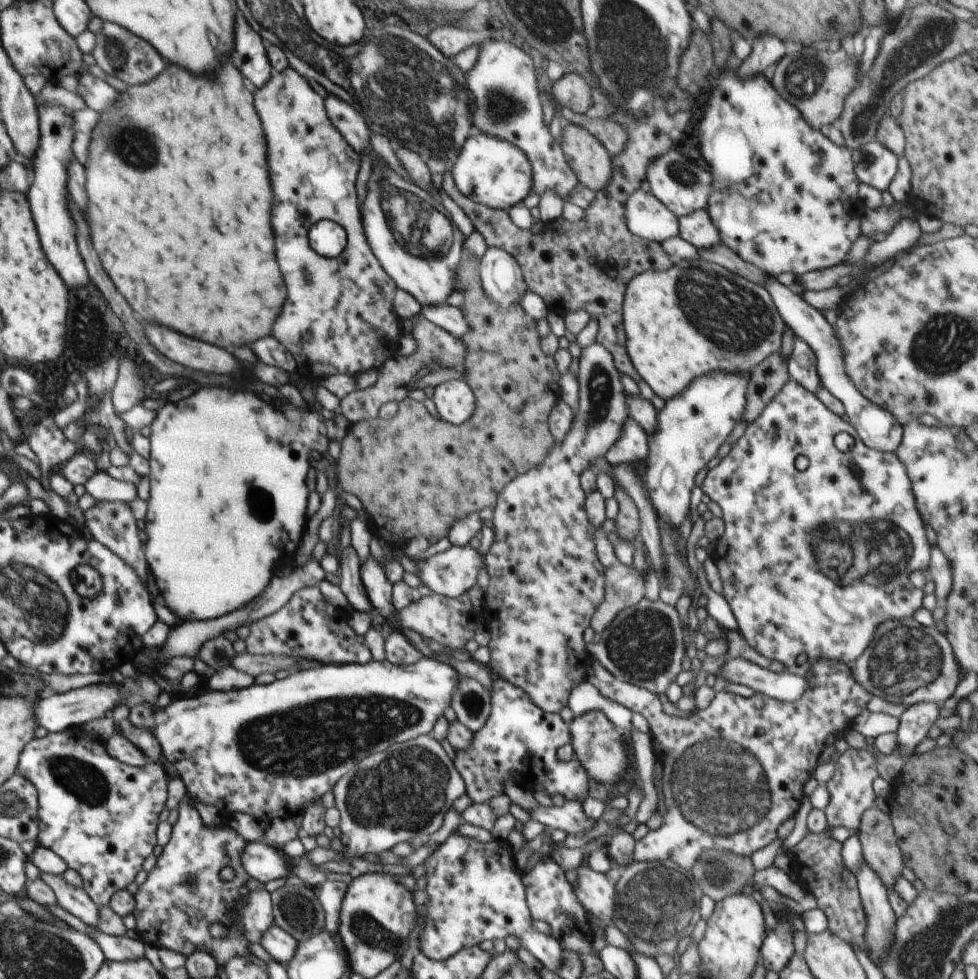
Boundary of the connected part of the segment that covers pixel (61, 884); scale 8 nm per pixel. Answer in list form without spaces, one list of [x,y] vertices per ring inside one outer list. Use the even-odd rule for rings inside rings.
[[[49,872],[41,874],[41,879],[52,887],[57,898],[57,903],[82,922],[96,928],[98,924],[98,906],[83,887],[77,887],[66,882],[62,875]]]

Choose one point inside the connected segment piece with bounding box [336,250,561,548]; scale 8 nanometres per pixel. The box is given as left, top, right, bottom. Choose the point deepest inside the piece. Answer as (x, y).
(415, 474)

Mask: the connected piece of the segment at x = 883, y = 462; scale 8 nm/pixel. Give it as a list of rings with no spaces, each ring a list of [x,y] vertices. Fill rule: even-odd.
[[[790,379],[781,389],[778,394],[775,394],[775,397],[771,400],[770,403],[768,403],[768,406],[762,411],[762,414],[754,422],[751,422],[747,425],[743,437],[740,437],[736,444],[734,444],[728,453],[727,456],[721,459],[720,463],[711,470],[708,471],[703,484],[701,485],[701,489],[703,490],[703,494],[707,494],[711,500],[714,500],[716,504],[720,505],[720,508],[723,512],[723,520],[724,520],[724,534],[718,539],[716,542],[716,548],[714,552],[714,562],[716,566],[718,567],[721,580],[723,582],[723,597],[728,601],[728,604],[730,605],[731,611],[733,612],[733,615],[735,616],[735,619],[737,620],[737,626],[736,629],[739,632],[739,634],[746,640],[758,654],[762,654],[762,656],[766,656],[766,658],[770,658],[770,660],[778,660],[778,662],[782,662],[784,664],[785,668],[784,670],[788,671],[789,673],[805,677],[806,673],[809,672],[809,668],[818,660],[820,657],[826,657],[831,658],[843,663],[853,664],[857,658],[863,654],[864,650],[868,648],[872,642],[873,638],[875,637],[875,634],[877,632],[877,629],[879,628],[879,625],[881,625],[883,622],[889,621],[889,620],[902,620],[902,619],[910,619],[912,618],[912,615],[918,608],[922,607],[922,598],[924,598],[925,594],[922,590],[914,587],[912,585],[912,582],[910,581],[909,575],[912,572],[916,572],[916,570],[923,570],[925,574],[928,574],[929,570],[929,562],[931,561],[931,545],[928,543],[928,539],[926,539],[926,531],[924,530],[925,522],[922,520],[922,517],[920,516],[920,513],[918,512],[916,501],[913,495],[912,485],[910,477],[908,476],[906,467],[902,462],[900,462],[900,459],[898,458],[898,455],[896,453],[885,453],[876,449],[871,449],[867,444],[864,444],[862,442],[862,439],[858,436],[858,433],[856,432],[856,429],[850,424],[850,422],[841,416],[838,416],[837,414],[834,414],[829,408],[826,408],[824,406],[824,403],[813,393],[809,390],[806,390],[803,386],[800,386],[798,382],[796,382],[794,379]],[[839,432],[847,432],[854,438],[855,443],[853,446],[853,449],[851,449],[848,452],[841,452],[838,450],[838,448],[834,445],[834,436],[838,434]],[[798,456],[806,456],[809,460],[809,466],[806,470],[800,471],[796,466],[794,465],[794,461]],[[830,520],[848,520],[848,524],[850,524],[850,528],[848,526],[822,526],[822,524],[826,524],[826,522],[830,522]],[[818,564],[822,566],[822,572],[826,572],[826,576],[830,576],[830,578],[838,578],[838,582],[840,584],[850,584],[850,582],[868,582],[868,584],[874,584],[874,586],[878,586],[878,588],[874,588],[874,586],[868,586],[868,584],[850,584],[850,586],[838,586],[836,582],[832,582],[830,578],[826,578],[820,570],[818,570]],[[800,654],[806,654],[807,659],[803,664],[798,664],[798,656]]]

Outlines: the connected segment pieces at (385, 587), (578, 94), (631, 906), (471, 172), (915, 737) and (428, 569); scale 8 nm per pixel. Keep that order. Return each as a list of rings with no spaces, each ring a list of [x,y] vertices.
[[[370,557],[361,564],[361,579],[373,609],[383,618],[394,614],[393,584],[388,580],[384,567]]]
[[[565,74],[552,85],[551,96],[557,102],[557,109],[569,108],[576,114],[584,115],[593,105],[590,86],[580,74]]]
[[[672,860],[630,863],[621,869],[615,889],[618,906],[614,927],[628,935],[636,951],[649,957],[674,955],[678,942],[693,932],[701,918],[698,906],[704,894],[692,872]]]
[[[491,134],[467,138],[450,172],[462,194],[494,210],[508,211],[533,190],[533,166],[528,155],[514,143]]]
[[[922,702],[910,705],[899,718],[897,730],[899,752],[906,761],[915,754],[916,746],[926,738],[930,727],[940,717],[942,705],[935,702]]]
[[[470,545],[463,547],[452,546],[448,550],[435,555],[426,557],[420,562],[415,560],[419,570],[418,576],[432,592],[438,593],[443,597],[458,598],[467,593],[472,586],[477,584],[476,577],[480,567],[484,564],[482,558],[478,555],[476,549],[472,549]]]

